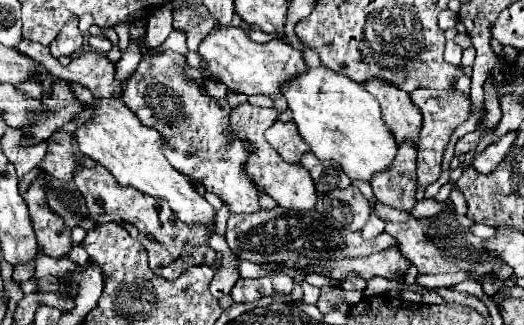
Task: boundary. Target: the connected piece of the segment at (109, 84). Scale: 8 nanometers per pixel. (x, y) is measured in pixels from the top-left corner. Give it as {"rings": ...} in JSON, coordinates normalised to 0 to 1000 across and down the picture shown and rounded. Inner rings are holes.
{"rings":[[[42,123],[34,154],[50,172],[69,185],[95,222],[105,246],[137,246],[164,265],[183,302],[229,295],[229,258],[218,246],[218,197],[191,160],[164,160],[145,178],[128,203],[118,203],[94,160],[95,151],[80,135]]]}

